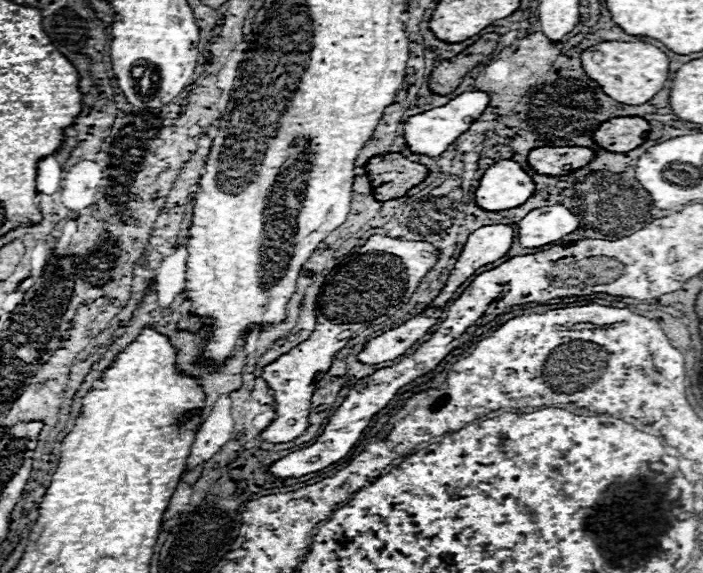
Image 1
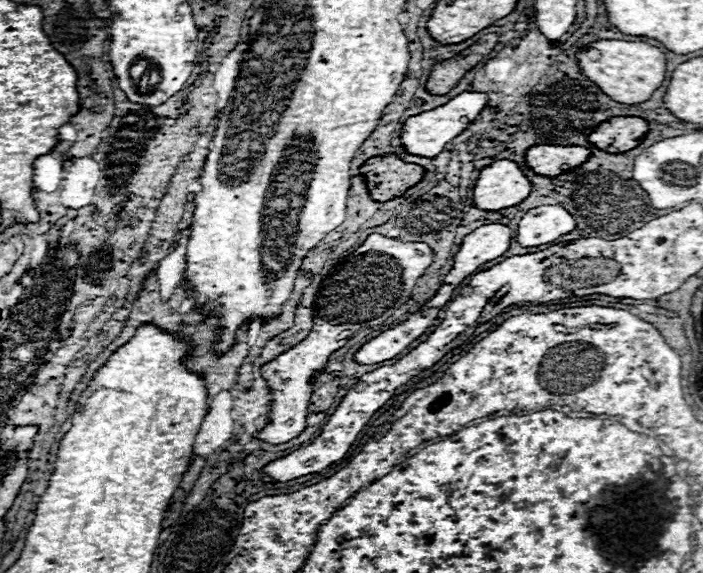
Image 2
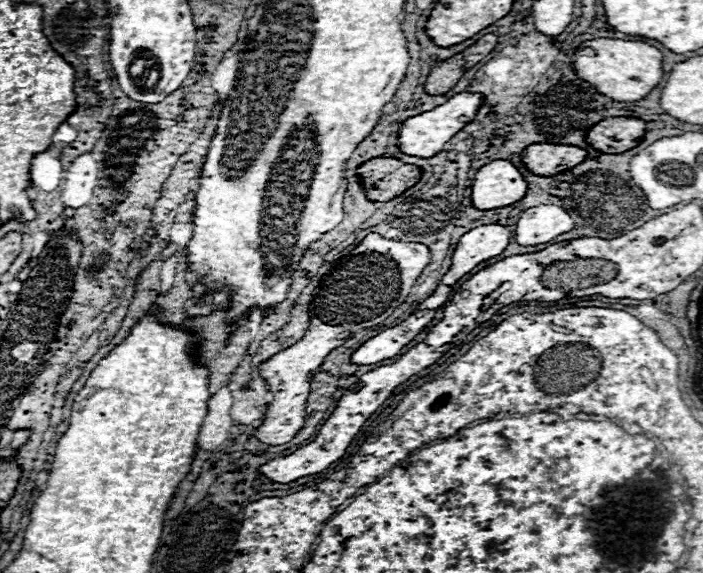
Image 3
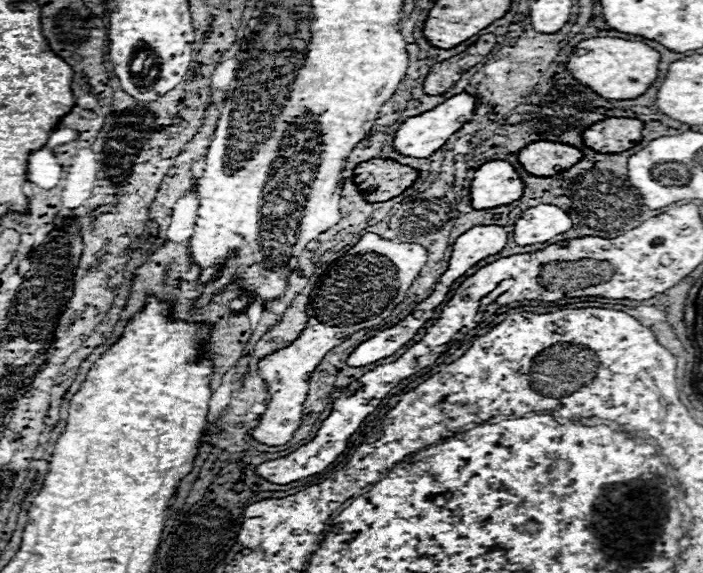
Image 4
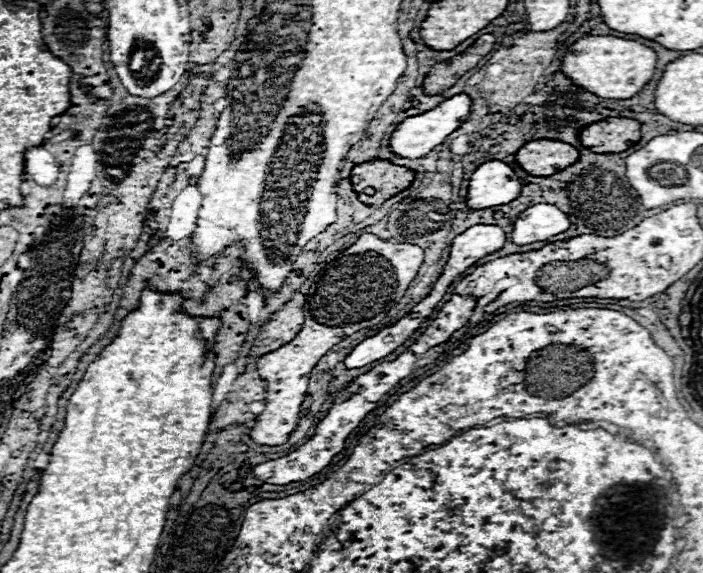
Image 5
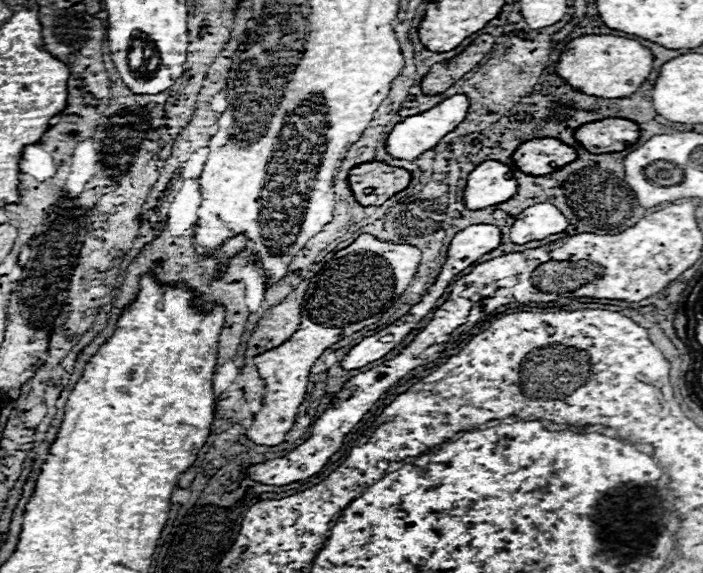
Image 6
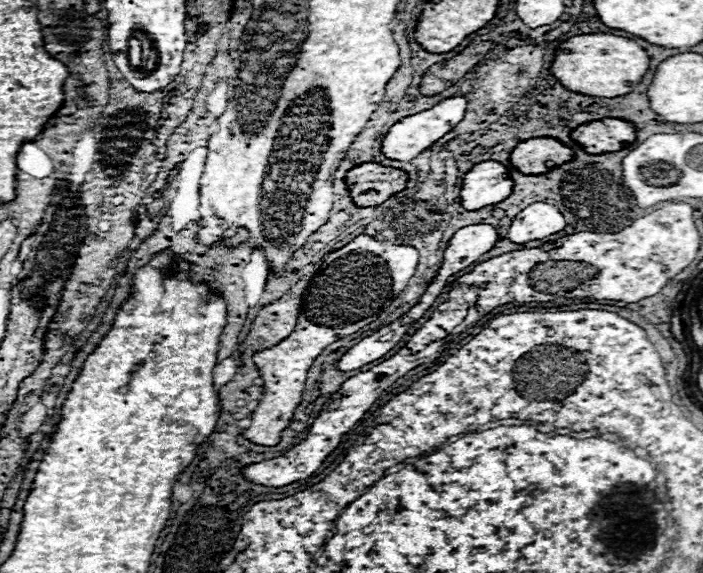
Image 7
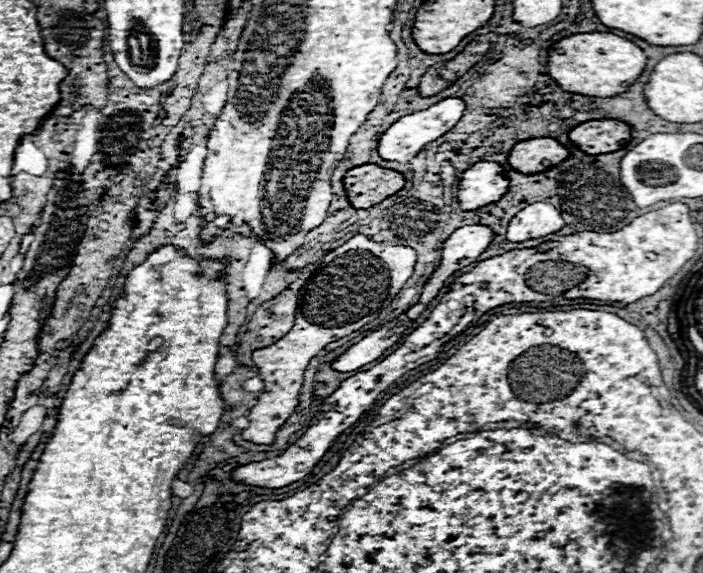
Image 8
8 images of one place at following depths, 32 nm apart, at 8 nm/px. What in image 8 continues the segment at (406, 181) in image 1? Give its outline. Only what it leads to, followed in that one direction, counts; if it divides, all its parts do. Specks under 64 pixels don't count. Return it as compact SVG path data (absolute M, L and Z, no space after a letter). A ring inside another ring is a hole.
M376 164L356 166L344 176L344 190L354 208L370 208L404 188L404 176Z

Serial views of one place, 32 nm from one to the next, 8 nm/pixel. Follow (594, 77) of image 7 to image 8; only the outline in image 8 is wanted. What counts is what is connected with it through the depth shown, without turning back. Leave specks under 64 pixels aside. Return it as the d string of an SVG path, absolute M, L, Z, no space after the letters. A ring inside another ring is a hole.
M586 32L560 38L548 52L548 74L552 80L574 94L590 94L598 98L618 96L632 86L646 66L646 54L634 42L610 32Z

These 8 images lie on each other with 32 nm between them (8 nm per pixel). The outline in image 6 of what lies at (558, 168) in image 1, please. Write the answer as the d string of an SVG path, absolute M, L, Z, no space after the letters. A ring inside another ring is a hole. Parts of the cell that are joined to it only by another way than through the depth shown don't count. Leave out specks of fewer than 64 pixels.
M534 138L518 146L512 162L524 174L550 174L556 168L574 162L576 150L554 138Z

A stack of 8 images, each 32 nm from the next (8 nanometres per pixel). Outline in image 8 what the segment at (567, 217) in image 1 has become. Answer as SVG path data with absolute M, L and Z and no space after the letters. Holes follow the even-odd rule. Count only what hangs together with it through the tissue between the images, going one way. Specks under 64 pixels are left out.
M534 202L528 204L524 210L520 210L508 224L506 238L510 242L524 242L528 238L540 238L558 232L564 228L564 220L560 212L546 202Z

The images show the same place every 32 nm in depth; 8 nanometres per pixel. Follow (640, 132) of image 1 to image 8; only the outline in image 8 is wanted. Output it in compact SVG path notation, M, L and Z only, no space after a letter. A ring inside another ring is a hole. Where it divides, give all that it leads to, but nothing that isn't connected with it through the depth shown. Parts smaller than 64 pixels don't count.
M590 120L570 130L570 142L586 154L606 154L624 148L630 140L630 126L614 120Z

